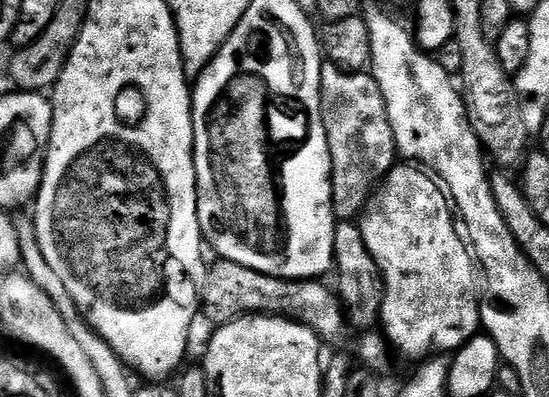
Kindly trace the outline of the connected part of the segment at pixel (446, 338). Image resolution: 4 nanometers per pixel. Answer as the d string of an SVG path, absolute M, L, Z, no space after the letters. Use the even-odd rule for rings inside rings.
M393 167L380 181L358 223L362 236L366 238L366 246L380 267L382 299L379 323L382 331L397 353L400 351L402 355L420 362L433 354L455 353L481 331L478 268L465 237L458 231L454 208L445 189L423 167L400 167Z

